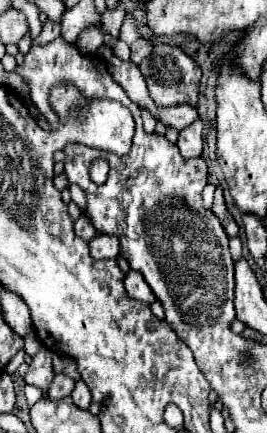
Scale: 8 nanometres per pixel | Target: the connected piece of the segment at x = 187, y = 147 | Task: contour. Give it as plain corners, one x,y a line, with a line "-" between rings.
200,118
196,122
192,122
188,128
180,130
176,144
178,144
184,158
196,158
202,154
202,146
204,146
202,130
204,130
204,124

